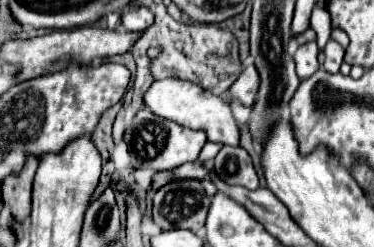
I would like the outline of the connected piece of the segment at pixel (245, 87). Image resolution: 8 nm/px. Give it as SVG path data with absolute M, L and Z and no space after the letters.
M251 63L251 65L245 67L245 71L237 77L237 81L229 87L229 97L235 99L235 101L239 101L239 103L245 105L245 107L251 107L253 101L255 101L257 89L259 89L259 75L257 75L255 65Z

